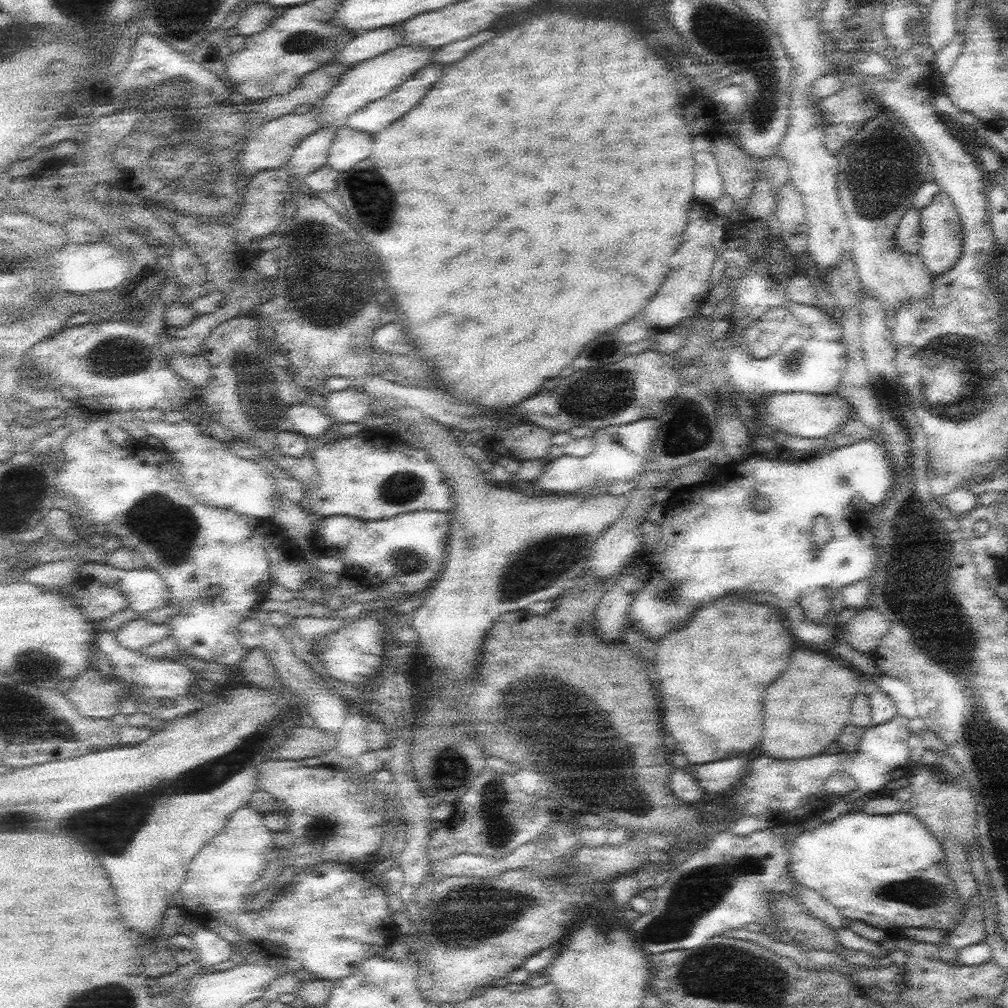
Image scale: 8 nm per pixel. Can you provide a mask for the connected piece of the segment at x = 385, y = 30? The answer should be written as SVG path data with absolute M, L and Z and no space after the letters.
M397 25L369 30L348 41L330 63L354 66L402 46L404 41L405 34Z

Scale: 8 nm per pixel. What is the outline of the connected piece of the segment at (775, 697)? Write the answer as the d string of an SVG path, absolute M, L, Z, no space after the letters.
M812 649L795 650L788 670L768 688L764 698L764 738L760 742L762 754L770 758L790 760L790 758L810 758L812 754L822 754L834 740L842 734L842 728L848 724L852 702L858 694L862 682L862 673L856 668L846 668L836 664L834 658Z

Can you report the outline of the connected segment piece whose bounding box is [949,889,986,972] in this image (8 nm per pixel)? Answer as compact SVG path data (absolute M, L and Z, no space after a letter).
M978 889L969 898L969 905L965 910L962 922L949 934L949 945L957 954L956 961L951 965L961 972L964 965L960 963L959 954L966 947L978 944L984 941L985 938L984 909L982 906L982 897Z

